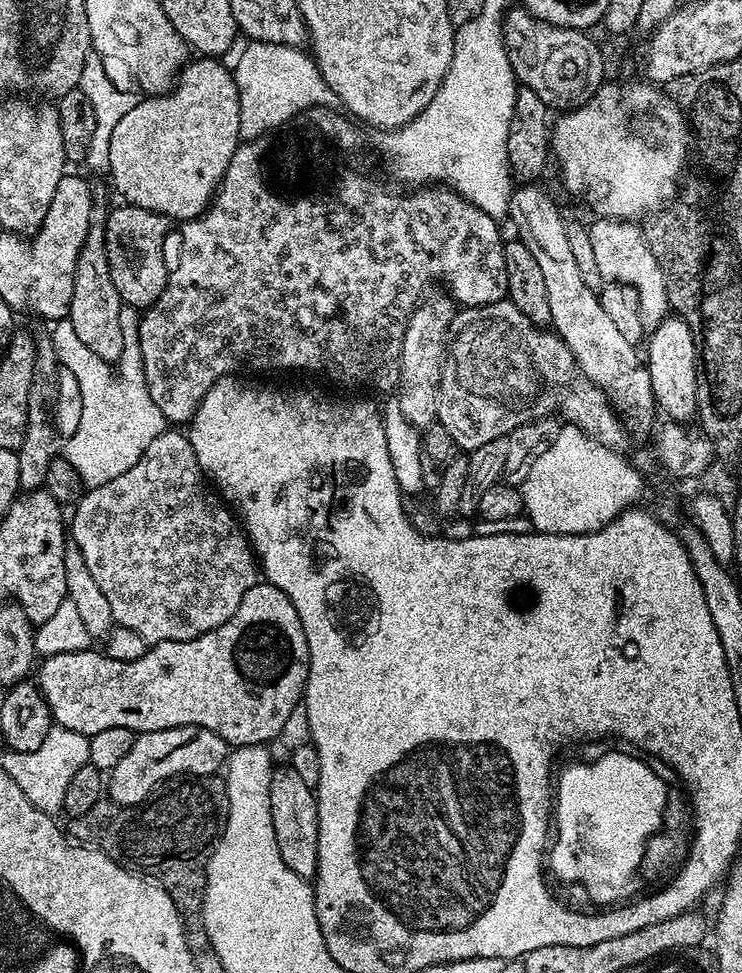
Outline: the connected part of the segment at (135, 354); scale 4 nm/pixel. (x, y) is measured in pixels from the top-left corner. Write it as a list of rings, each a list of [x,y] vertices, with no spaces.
[[[121,307],[122,338],[124,350],[120,355],[120,382],[113,374],[109,361],[98,358],[90,346],[82,343],[82,338],[70,326],[56,328],[52,332],[52,352],[56,360],[65,368],[80,396],[80,421],[72,432],[72,437],[62,444],[62,456],[76,468],[83,485],[97,488],[118,474],[126,474],[138,458],[166,430],[162,410],[150,398],[144,381],[144,367],[140,364],[140,343],[138,342],[138,312],[135,308]]]

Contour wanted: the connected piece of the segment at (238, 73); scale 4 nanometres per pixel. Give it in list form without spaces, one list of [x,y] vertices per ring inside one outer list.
[[[253,40],[246,46],[243,57],[234,69],[240,98],[240,135],[244,140],[253,140],[263,132],[275,130],[287,124],[289,120],[295,120],[302,108],[328,106],[333,103],[330,86],[326,86],[320,76],[315,59],[307,51],[299,51],[302,50],[291,44],[271,44],[261,40]]]

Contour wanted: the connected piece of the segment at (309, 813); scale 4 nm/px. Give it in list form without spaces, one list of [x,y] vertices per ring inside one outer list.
[[[290,766],[273,771],[270,794],[270,810],[274,822],[274,834],[282,862],[294,870],[303,880],[311,881],[320,866],[320,826],[316,793],[306,782],[302,782],[298,770]]]

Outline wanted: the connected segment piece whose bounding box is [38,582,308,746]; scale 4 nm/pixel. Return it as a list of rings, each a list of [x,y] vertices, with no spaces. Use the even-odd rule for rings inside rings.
[[[258,582],[254,585],[242,598],[238,610],[234,610],[234,614],[225,624],[216,628],[212,633],[205,633],[198,639],[157,644],[149,647],[144,655],[139,656],[137,660],[118,660],[103,651],[101,651],[102,653],[92,651],[67,652],[66,654],[54,654],[47,657],[43,661],[44,665],[40,668],[40,684],[38,683],[38,691],[43,696],[45,703],[48,704],[53,721],[59,727],[89,738],[102,730],[110,730],[111,728],[129,728],[133,734],[139,734],[177,728],[178,726],[198,726],[218,734],[229,746],[264,744],[268,742],[268,738],[279,737],[290,713],[302,703],[304,690],[308,683],[308,647],[306,646],[306,630],[302,630],[302,618],[298,618],[298,610],[294,610],[294,602],[290,602],[290,598],[286,598],[286,594],[282,594],[282,590],[278,590],[267,582]]]

